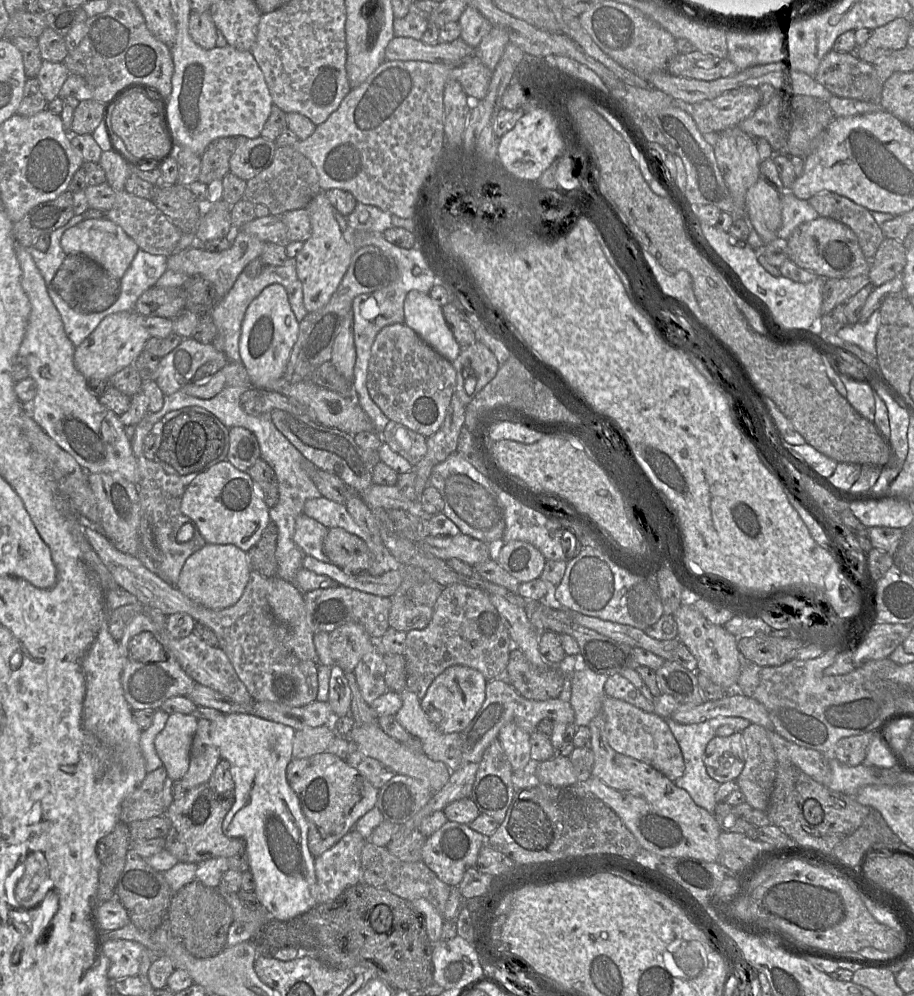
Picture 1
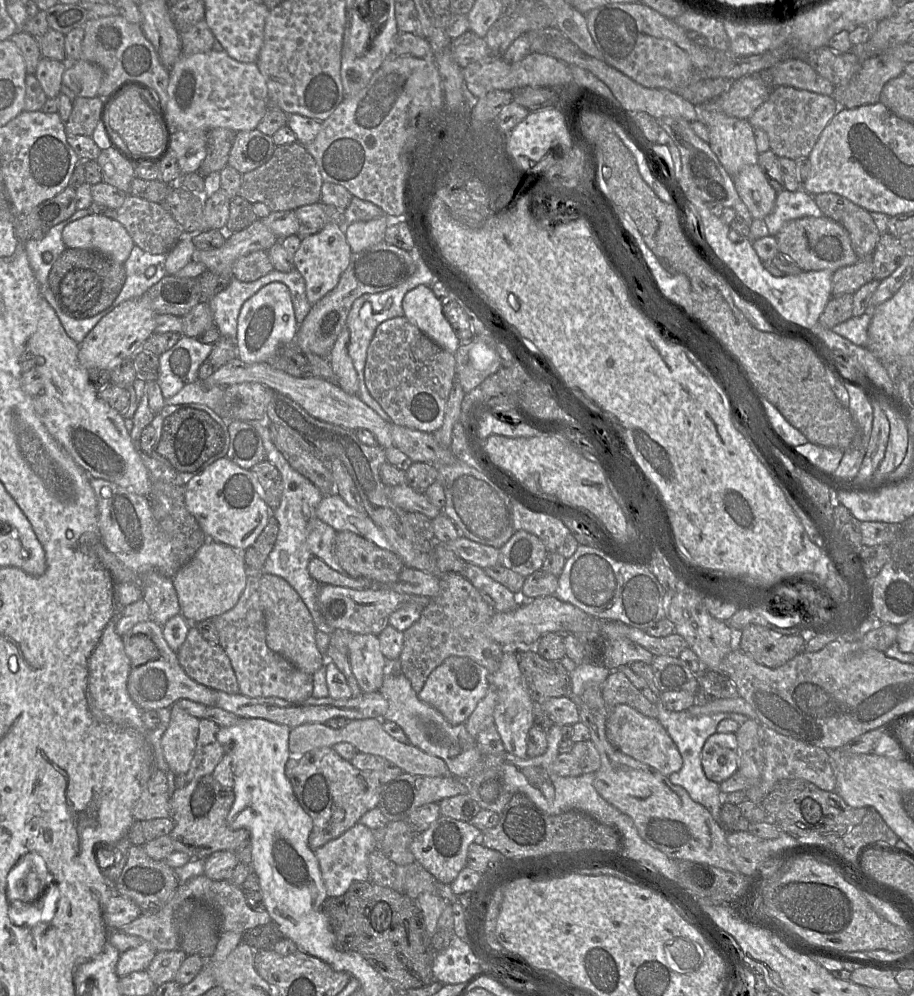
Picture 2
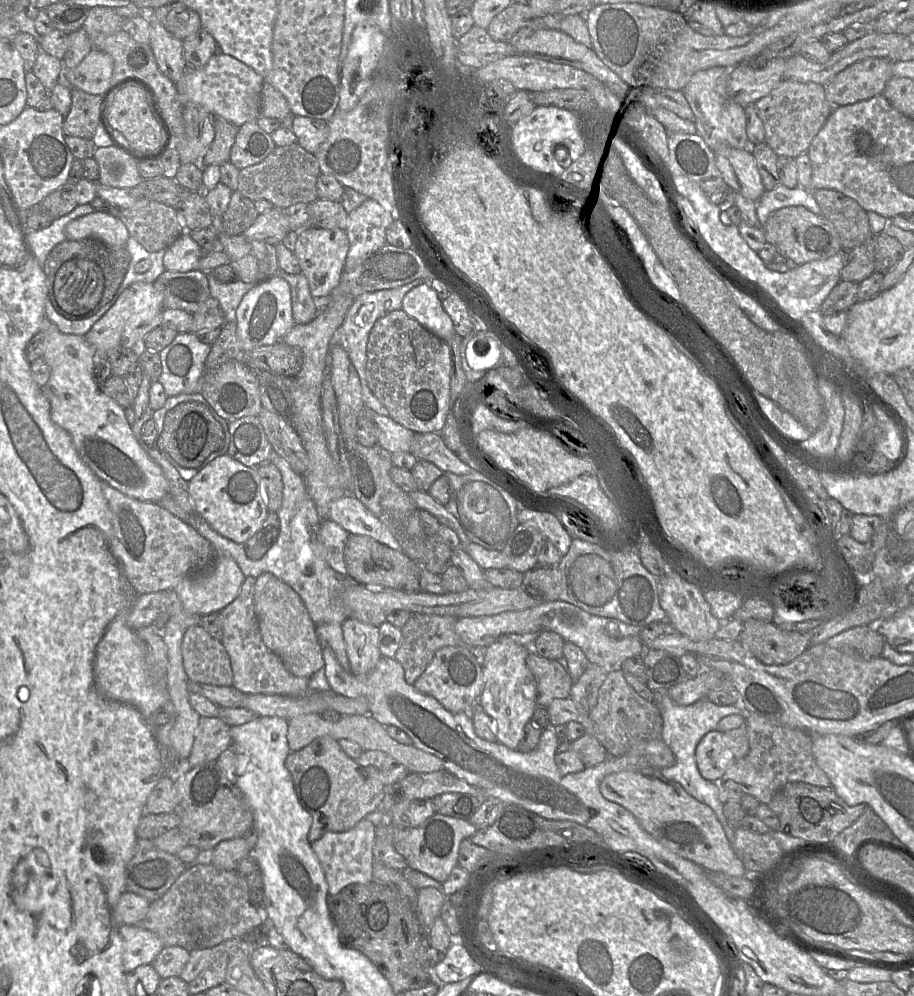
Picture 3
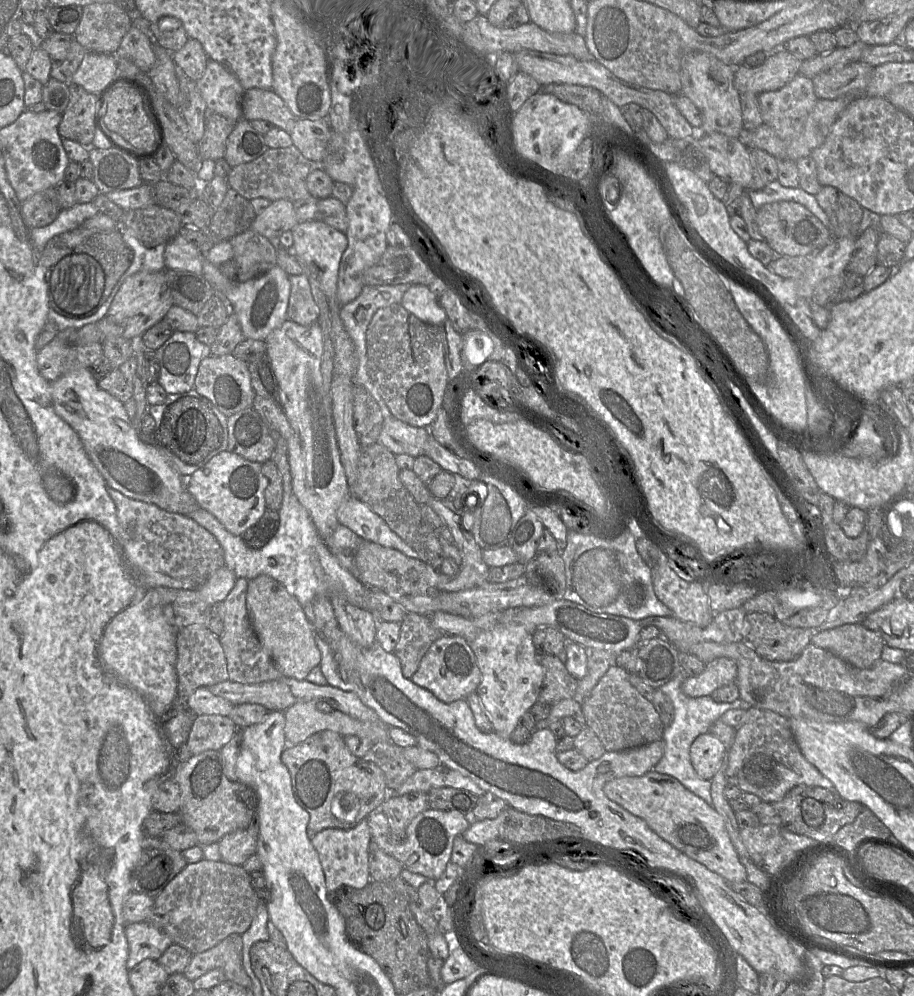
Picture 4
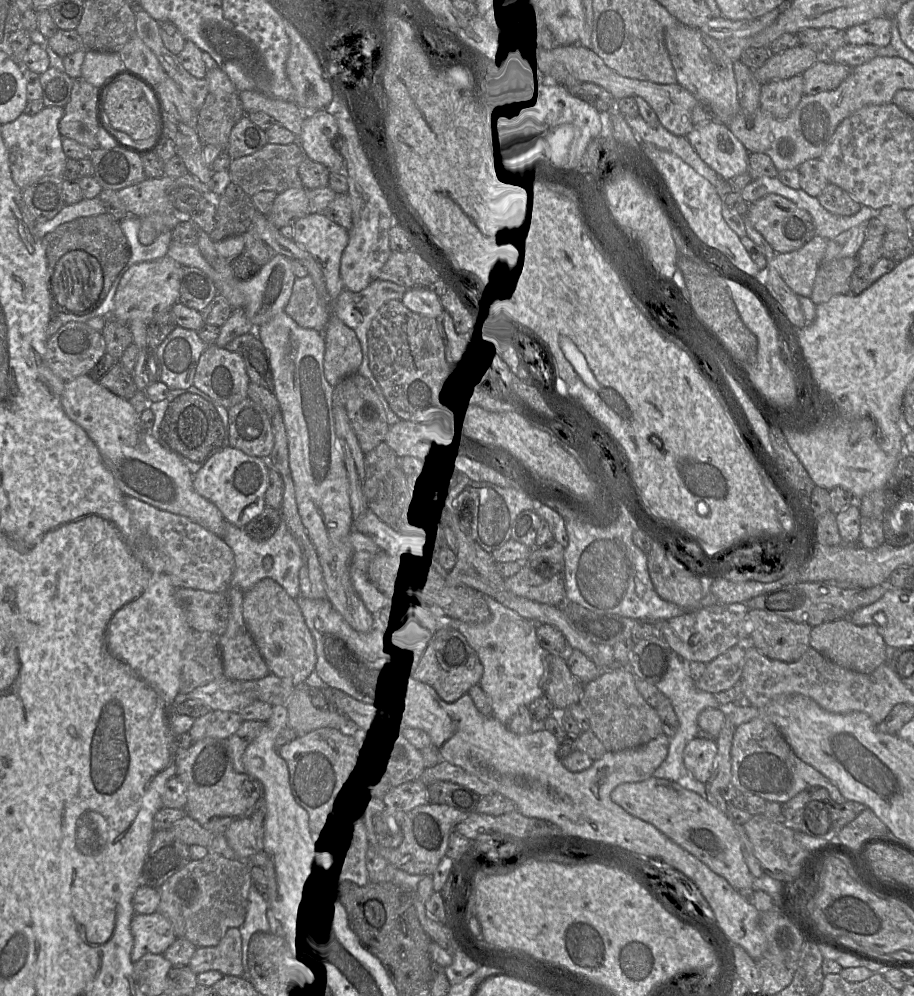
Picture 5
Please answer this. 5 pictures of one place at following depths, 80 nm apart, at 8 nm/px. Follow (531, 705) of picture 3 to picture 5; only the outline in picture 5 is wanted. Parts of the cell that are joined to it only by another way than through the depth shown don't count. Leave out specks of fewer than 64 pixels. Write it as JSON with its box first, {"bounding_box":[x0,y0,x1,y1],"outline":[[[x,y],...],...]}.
{"bounding_box":[452,598,549,725],"outline":[[[485,598],[485,601],[491,612],[489,621],[480,624],[468,624],[452,619],[452,627],[459,630],[477,653],[483,665],[483,675],[479,684],[490,699],[492,716],[507,725],[521,705],[528,706],[533,700],[544,695],[549,679],[549,653],[540,646],[537,640],[536,623],[523,618],[512,609],[506,608],[494,598]]]}

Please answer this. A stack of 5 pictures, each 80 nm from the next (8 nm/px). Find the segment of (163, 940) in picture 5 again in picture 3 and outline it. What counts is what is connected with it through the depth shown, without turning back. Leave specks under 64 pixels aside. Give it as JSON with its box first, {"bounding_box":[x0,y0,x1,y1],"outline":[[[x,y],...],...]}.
{"bounding_box":[119,925,165,974],"outline":[[[120,925],[119,933],[123,940],[125,974],[138,966],[151,964],[165,947],[158,935],[138,925]]]}

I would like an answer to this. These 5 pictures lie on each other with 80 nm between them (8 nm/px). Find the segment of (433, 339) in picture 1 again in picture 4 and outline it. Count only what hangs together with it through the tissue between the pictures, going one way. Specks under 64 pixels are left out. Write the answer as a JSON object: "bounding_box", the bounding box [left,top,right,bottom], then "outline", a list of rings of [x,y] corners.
{"bounding_box":[401,284,448,325],"outline":[[[423,284],[412,285],[403,295],[401,305],[408,312],[427,324],[441,325],[448,318],[446,311],[439,304],[439,297],[428,286]]]}

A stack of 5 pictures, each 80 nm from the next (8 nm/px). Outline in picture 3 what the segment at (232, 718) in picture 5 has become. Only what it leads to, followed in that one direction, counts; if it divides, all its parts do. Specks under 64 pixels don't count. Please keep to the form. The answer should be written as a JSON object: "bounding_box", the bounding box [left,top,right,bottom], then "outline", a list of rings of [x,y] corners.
{"bounding_box":[188,716,231,767],"outline":[[[200,716],[188,757],[190,767],[217,760],[219,755],[231,745],[230,728],[219,717]]]}

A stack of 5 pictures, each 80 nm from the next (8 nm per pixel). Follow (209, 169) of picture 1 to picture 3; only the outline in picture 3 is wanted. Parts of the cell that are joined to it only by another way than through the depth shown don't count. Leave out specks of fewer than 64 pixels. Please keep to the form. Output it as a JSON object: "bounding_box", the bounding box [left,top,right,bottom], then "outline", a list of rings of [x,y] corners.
{"bounding_box":[199,116,239,167],"outline":[[[213,116],[214,139],[199,164],[202,167],[229,161],[230,151],[239,127],[219,116]]]}

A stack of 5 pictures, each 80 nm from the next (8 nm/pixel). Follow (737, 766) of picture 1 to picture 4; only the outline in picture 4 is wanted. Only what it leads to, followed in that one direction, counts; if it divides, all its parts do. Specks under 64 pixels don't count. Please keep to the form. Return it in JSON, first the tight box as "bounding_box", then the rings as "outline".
{"bounding_box":[690,733,727,780],"outline":[[[712,733],[699,735],[690,747],[690,760],[697,775],[711,780],[727,753],[726,746]]]}

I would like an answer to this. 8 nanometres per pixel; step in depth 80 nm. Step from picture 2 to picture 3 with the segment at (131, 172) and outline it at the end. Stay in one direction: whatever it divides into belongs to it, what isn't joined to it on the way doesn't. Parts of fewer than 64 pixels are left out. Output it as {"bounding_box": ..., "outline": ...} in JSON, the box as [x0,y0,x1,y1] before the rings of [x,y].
{"bounding_box":[93,145,142,188],"outline":[[[112,145],[97,148],[93,159],[96,160],[99,167],[97,184],[114,188],[135,188],[142,181],[138,163]]]}

